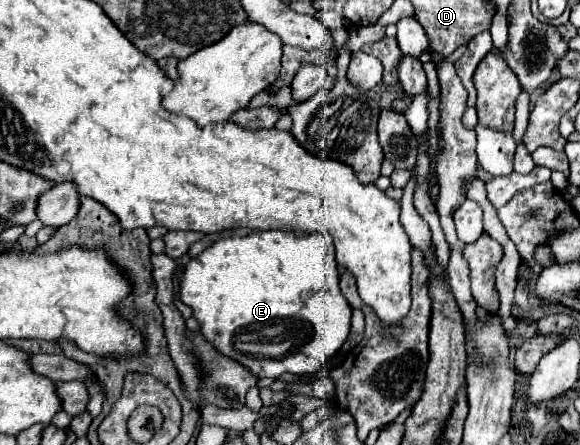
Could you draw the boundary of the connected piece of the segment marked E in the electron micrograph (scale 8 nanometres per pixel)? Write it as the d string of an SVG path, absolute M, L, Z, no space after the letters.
M258 231L246 237L230 237L230 239L220 239L216 241L212 247L204 249L196 259L190 259L190 263L186 265L184 277L182 277L182 301L192 307L194 317L200 321L202 333L204 337L212 343L212 347L222 353L224 357L230 357L232 361L244 365L252 375L256 375L258 379L264 377L280 377L282 373L296 373L296 375L314 375L316 371L324 369L328 359L332 359L338 349L342 347L342 343L346 341L348 333L350 333L350 315L352 315L352 307L348 305L346 297L342 295L340 287L338 287L340 275L338 275L338 265L336 265L336 255L334 255L334 247L332 247L332 239L330 235L320 235L320 233L312 233L308 237L296 237L292 233L284 233L284 231Z

